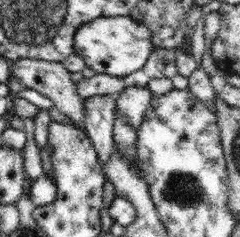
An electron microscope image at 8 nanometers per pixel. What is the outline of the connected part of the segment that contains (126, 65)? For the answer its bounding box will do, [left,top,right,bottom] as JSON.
[74,16,155,77]

